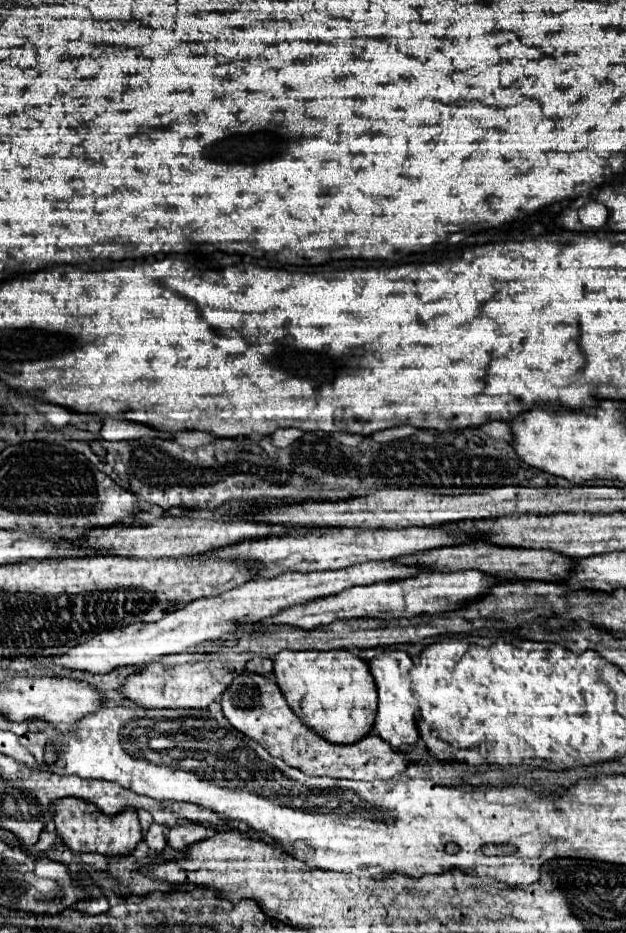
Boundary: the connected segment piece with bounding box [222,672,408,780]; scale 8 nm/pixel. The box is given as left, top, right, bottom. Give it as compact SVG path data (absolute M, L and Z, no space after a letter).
M250 672L236 676L222 696L222 712L236 730L266 746L272 756L286 760L288 766L294 766L310 776L330 776L348 780L392 780L406 770L406 756L402 752L394 752L390 744L382 742L374 734L368 734L360 742L346 746L326 742L314 730L306 728L298 716L294 716L280 688L270 680L274 678Z

